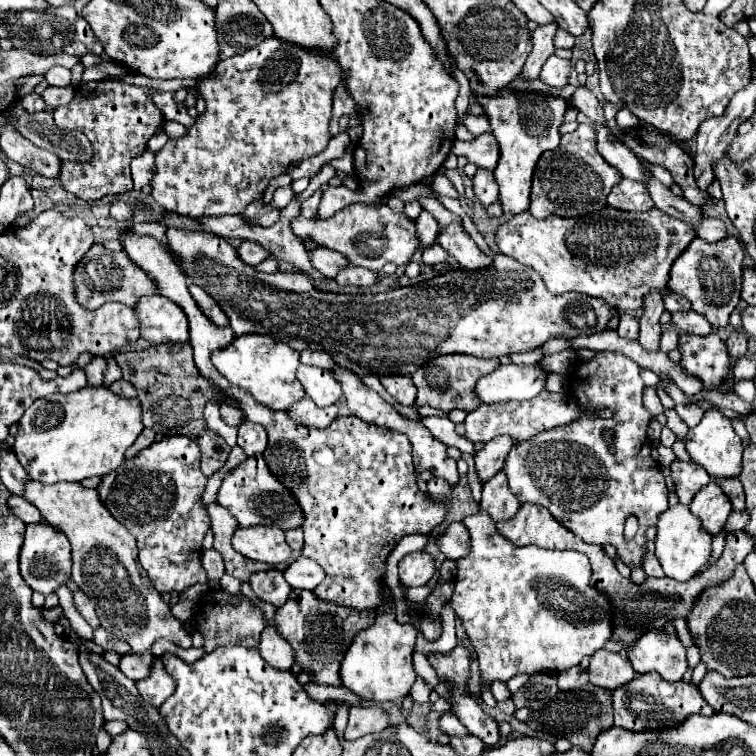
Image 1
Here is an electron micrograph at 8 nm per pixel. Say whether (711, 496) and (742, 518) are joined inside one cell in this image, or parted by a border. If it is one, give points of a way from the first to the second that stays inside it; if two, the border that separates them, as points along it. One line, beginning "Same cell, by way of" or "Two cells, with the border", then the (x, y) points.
Two cells, with the border (723, 531), (727, 518), (729, 517), (729, 514), (732, 514), (732, 511)

